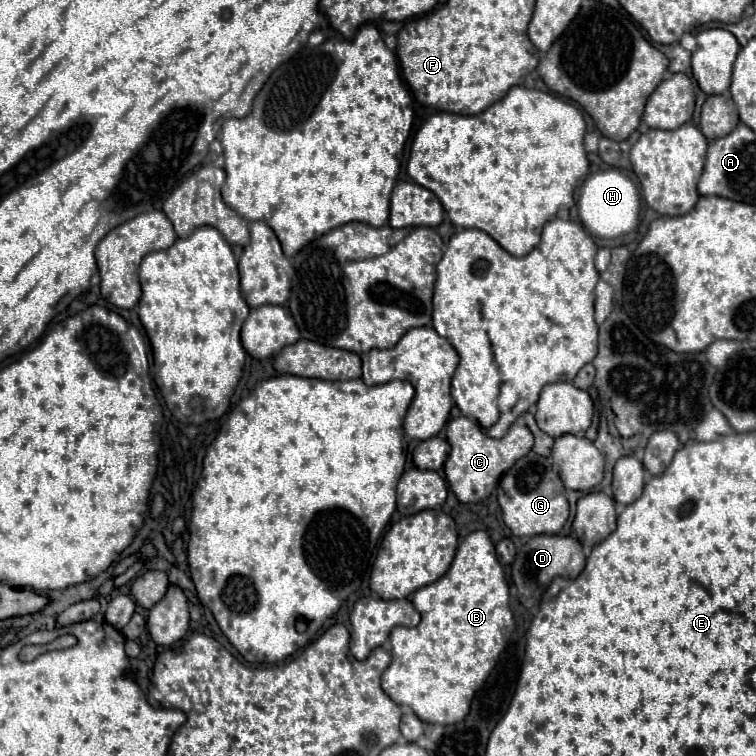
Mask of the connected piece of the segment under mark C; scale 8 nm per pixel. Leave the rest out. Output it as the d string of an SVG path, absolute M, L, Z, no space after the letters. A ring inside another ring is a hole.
M468 417L452 419L446 427L446 435L448 435L448 443L452 447L450 455L446 459L446 465L444 465L446 481L448 481L450 489L454 491L454 495L458 497L458 501L462 501L462 503L476 503L476 501L486 499L498 485L502 473L508 471L518 459L526 457L534 445L534 437L528 427L514 423L502 439L492 439L492 437L484 435L478 429L478 425L474 421L470 421Z

